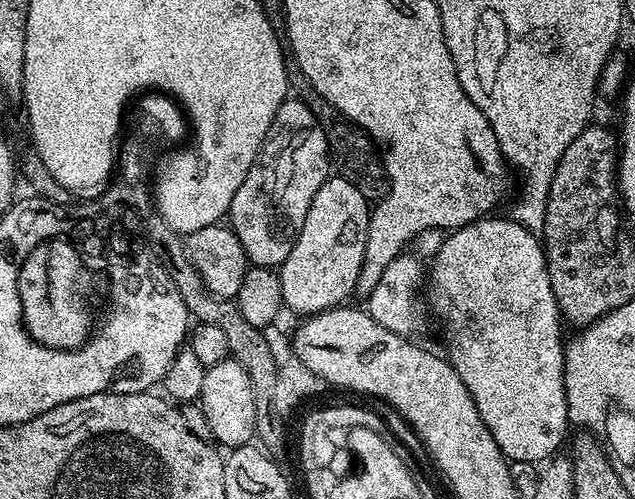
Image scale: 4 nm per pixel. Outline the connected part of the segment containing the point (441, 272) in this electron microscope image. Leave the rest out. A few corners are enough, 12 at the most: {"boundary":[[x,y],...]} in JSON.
{"boundary":[[445,235],[426,300],[509,461],[569,435],[544,245]]}

